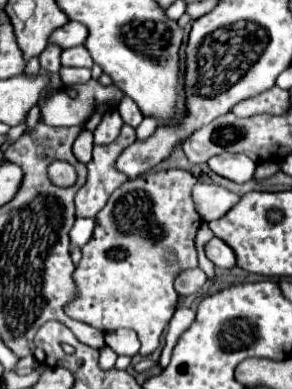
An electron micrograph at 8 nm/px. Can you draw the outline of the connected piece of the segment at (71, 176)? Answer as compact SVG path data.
M54 161L48 165L48 179L58 187L72 187L76 183L76 169L68 161Z

